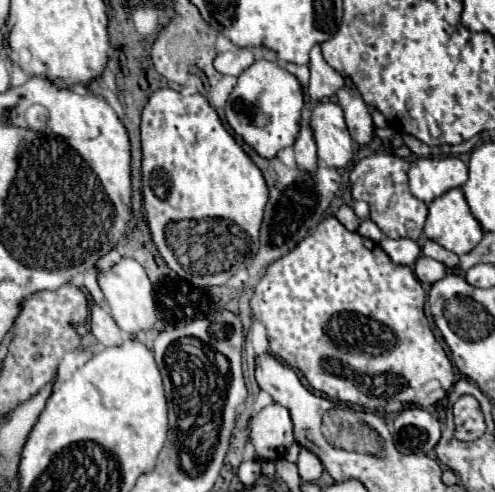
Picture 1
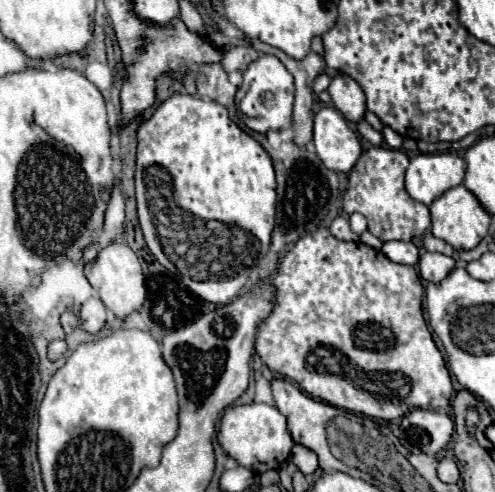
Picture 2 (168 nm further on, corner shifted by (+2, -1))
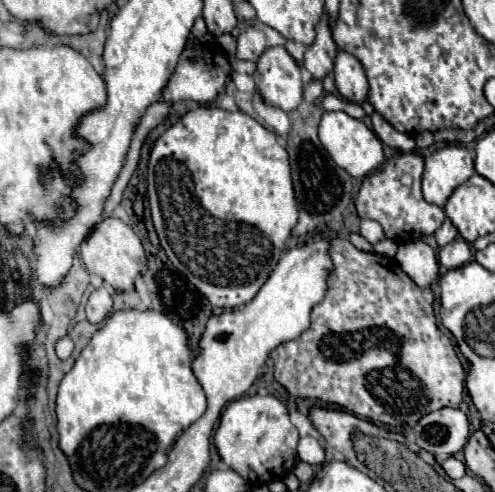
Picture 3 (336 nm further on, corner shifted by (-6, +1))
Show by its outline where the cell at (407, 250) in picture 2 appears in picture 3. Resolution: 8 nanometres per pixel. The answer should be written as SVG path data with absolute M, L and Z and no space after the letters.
M408 240L398 246L396 262L422 288L430 286L438 276L438 260L434 250L422 240Z

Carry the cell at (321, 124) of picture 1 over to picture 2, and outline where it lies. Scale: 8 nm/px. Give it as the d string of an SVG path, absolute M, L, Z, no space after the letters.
M332 106L314 116L314 144L322 164L334 172L350 172L362 152L354 130Z

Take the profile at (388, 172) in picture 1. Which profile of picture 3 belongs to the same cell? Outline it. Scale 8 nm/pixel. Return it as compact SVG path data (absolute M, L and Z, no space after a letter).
M406 152L406 154L394 156L380 170L364 178L358 198L356 198L358 216L378 222L384 228L386 238L396 240L396 242L434 234L442 226L446 214L440 206L428 204L424 200L422 188L420 188L422 172L424 172L424 158L420 154Z

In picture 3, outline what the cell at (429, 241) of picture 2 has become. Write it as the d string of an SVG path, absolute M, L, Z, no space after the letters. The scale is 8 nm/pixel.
M446 218L446 220L444 220L444 224L440 226L440 230L436 232L436 242L438 242L438 246L446 246L448 242L456 240L456 236L458 236L456 226Z

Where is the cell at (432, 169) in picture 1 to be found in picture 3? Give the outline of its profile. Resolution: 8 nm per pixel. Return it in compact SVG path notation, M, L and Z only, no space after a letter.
M444 146L426 154L422 192L426 202L444 206L460 184L474 174L472 152L464 146Z

